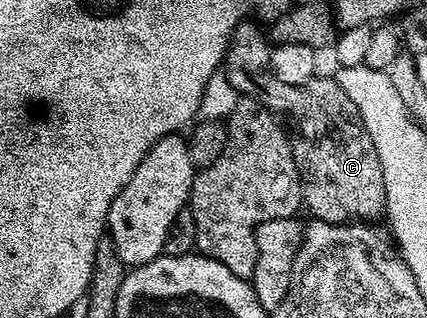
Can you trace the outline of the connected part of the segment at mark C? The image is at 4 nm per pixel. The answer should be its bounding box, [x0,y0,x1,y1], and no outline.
[222,20,386,226]

